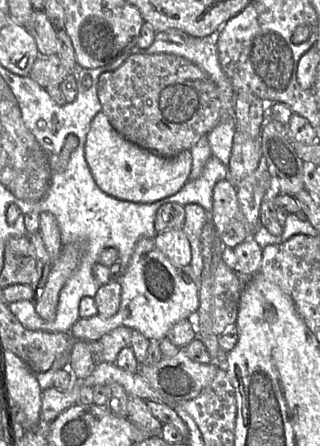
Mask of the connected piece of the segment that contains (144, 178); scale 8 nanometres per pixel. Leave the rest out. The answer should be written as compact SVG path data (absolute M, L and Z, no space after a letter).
M103 112L96 114L91 122L85 142L85 159L97 186L107 195L133 203L154 203L179 192L189 181L192 155L185 150L174 157L163 157L145 150L122 137L110 124Z

